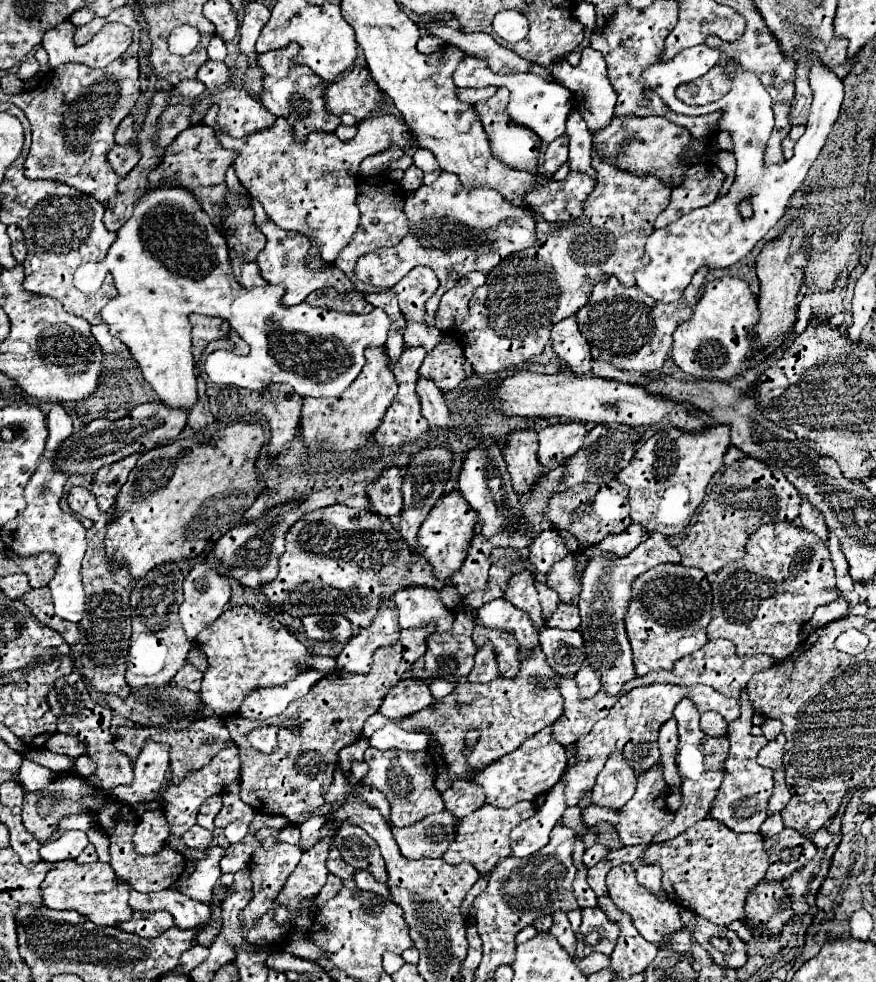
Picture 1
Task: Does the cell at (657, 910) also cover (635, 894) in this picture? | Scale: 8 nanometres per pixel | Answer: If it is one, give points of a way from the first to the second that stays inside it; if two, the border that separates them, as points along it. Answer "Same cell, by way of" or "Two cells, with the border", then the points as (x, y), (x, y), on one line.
Same cell, by way of (645, 906)

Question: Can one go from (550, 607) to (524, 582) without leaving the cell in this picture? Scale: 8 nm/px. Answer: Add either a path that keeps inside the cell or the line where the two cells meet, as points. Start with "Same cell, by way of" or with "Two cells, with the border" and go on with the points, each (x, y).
Two cells, with the border (537, 578), (535, 580), (535, 588), (537, 589), (539, 595), (539, 602), (541, 605), (541, 616), (542, 619), (545, 620)

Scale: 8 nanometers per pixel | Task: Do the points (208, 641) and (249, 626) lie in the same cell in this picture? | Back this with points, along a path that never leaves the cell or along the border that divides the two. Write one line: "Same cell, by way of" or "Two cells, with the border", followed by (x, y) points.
Same cell, by way of (227, 632)

